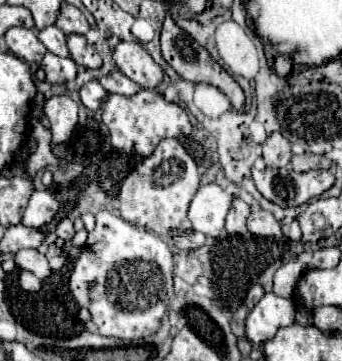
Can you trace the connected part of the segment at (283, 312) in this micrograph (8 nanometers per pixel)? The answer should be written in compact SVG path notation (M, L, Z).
M267 292L249 312L249 318L245 322L247 326L245 336L253 344L265 344L265 340L271 340L279 328L287 328L293 324L295 324L293 300L285 300L273 292Z

